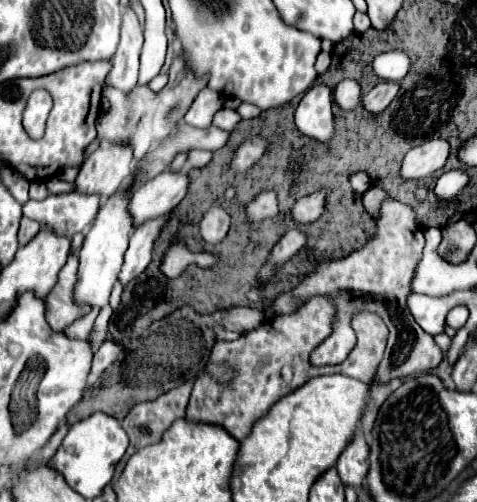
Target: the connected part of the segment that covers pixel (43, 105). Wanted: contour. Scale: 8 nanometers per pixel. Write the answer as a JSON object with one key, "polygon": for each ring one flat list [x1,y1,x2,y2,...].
{"polygon":[[36,90,30,96,24,112,24,128,30,132,32,138,40,138,44,134,50,110,52,110,52,96,46,90]]}

